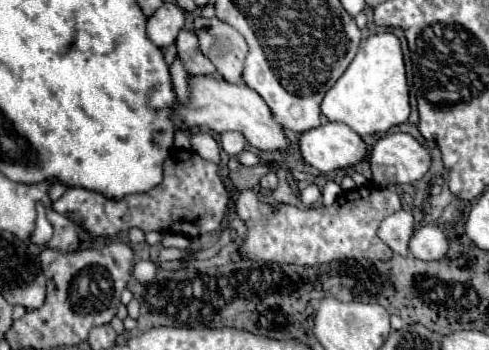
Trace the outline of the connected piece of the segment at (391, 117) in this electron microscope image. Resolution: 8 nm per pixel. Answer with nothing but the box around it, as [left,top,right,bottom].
[321,32,409,136]

